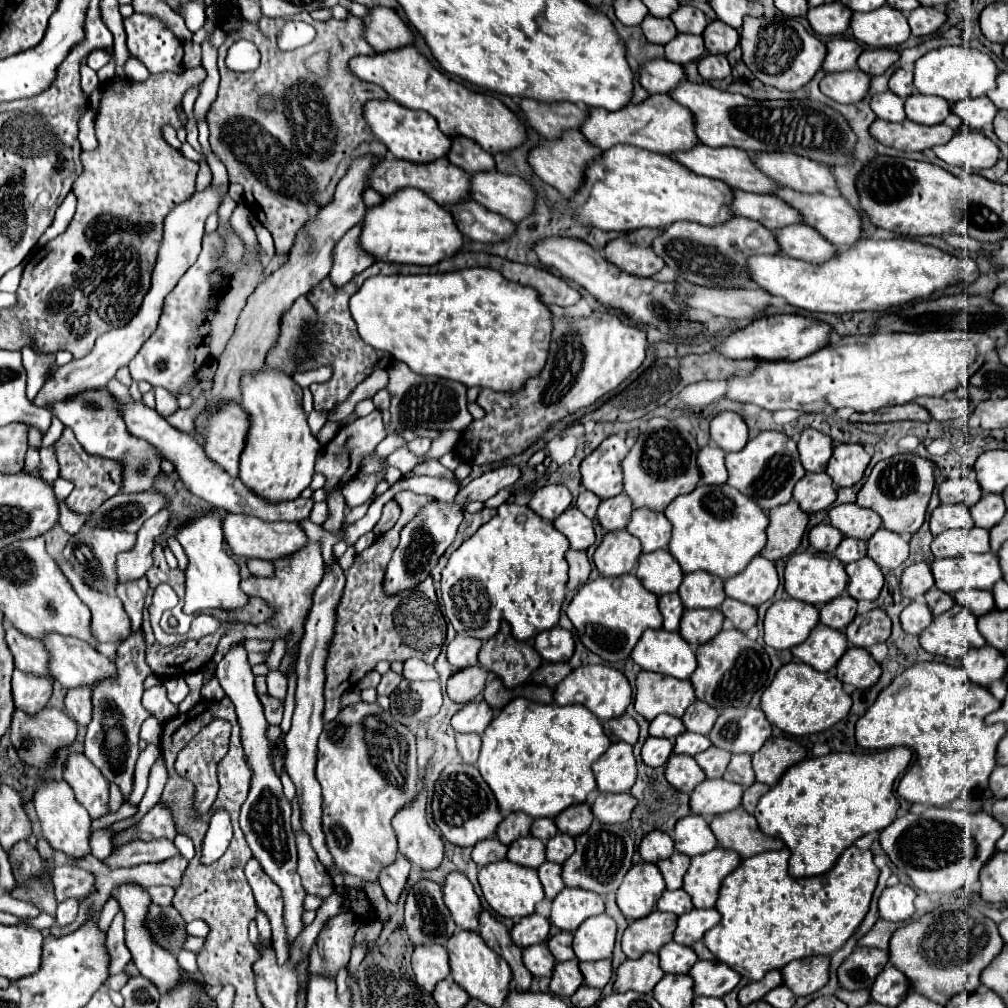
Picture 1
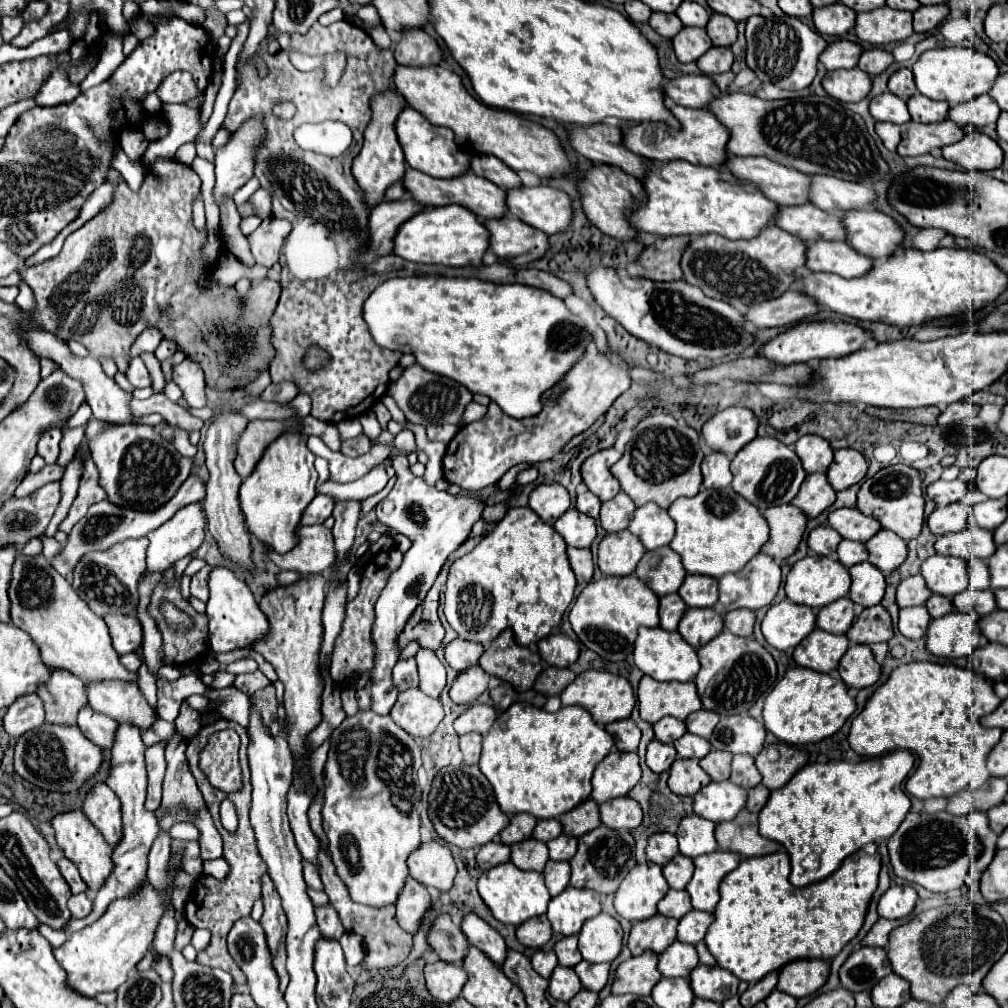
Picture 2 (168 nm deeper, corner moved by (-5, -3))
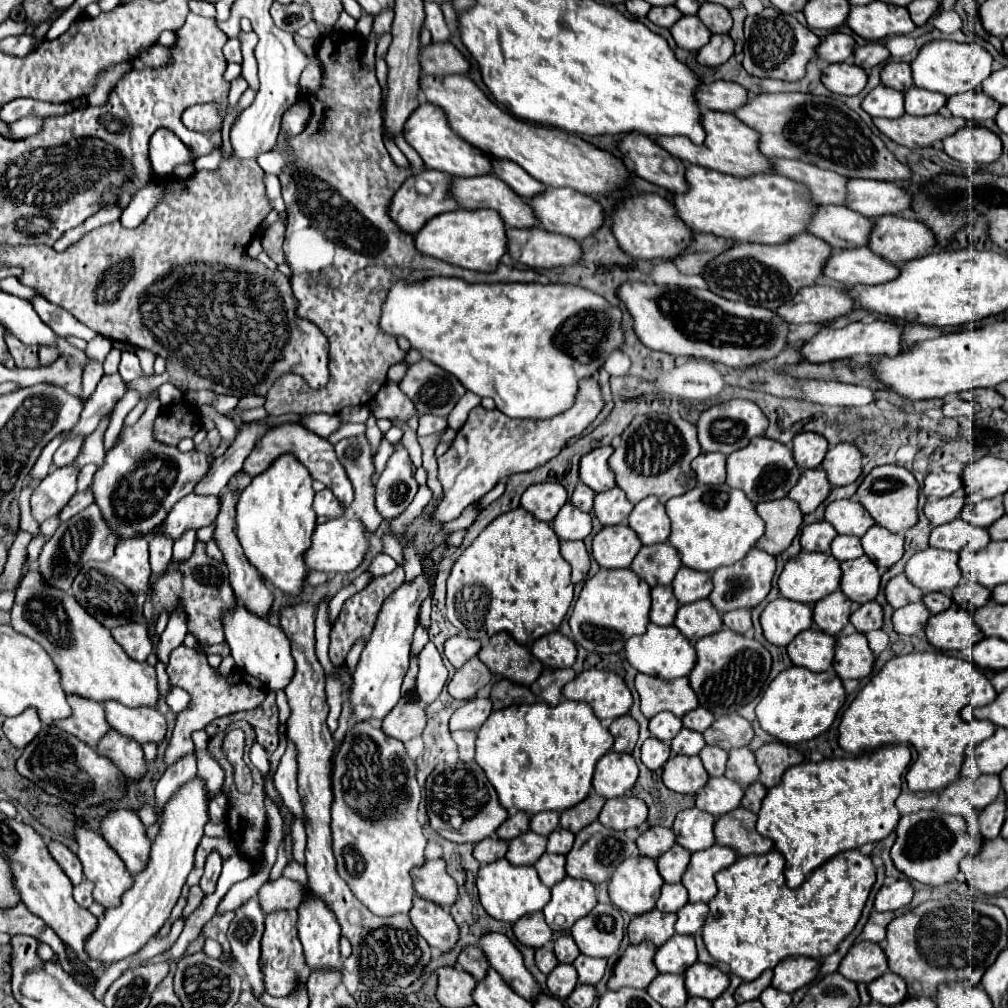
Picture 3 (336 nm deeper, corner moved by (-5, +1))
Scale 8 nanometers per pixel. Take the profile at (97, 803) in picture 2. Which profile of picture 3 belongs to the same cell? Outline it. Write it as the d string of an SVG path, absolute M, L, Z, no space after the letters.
M118 809L102 821L102 837L122 857L130 873L140 873L150 859L150 839L136 813Z

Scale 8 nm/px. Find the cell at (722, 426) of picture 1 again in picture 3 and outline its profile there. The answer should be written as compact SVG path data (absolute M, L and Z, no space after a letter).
M732 399L720 405L714 405L700 413L700 419L696 423L698 429L698 441L702 451L718 451L724 455L730 455L750 443L750 439L764 435L768 429L768 417L762 413L762 409L748 401L748 399Z

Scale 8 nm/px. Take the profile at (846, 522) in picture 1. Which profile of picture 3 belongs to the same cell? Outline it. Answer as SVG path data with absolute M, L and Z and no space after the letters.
M840 499L832 501L826 507L826 521L838 531L838 535L856 535L862 537L872 525L874 519L862 509L860 501L856 499Z

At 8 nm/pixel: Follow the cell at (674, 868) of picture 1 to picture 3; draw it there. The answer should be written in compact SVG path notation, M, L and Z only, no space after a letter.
M674 845L662 857L656 859L658 871L666 883L680 883L684 871L688 867L688 861L690 861L690 851L682 849L680 845Z

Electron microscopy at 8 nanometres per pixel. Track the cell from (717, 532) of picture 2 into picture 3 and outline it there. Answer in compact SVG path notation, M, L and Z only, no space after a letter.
M696 485L688 493L666 503L672 521L668 543L680 553L686 567L712 573L722 565L734 565L756 545L764 533L764 521L758 517L754 503L740 491L724 485Z

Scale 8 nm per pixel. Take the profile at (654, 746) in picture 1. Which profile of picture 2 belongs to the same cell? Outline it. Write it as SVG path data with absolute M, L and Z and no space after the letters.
M650 741L648 751L646 751L646 765L654 771L654 773L662 773L666 769L670 769L670 765L676 759L676 749L672 743L660 743L660 741Z

